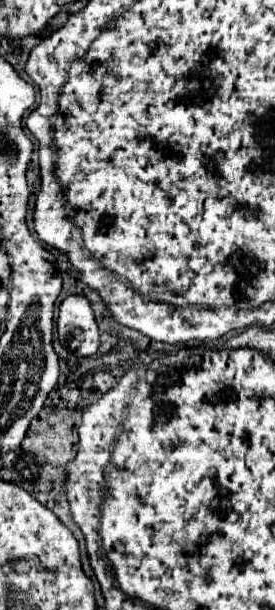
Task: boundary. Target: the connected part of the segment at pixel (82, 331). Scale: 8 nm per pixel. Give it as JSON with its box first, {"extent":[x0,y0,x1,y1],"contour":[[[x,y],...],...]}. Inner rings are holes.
{"extent":[56,294,98,356],"contour":[[[72,294],[64,298],[56,328],[62,346],[78,356],[92,356],[98,350],[98,324],[92,304],[84,294]]]}

